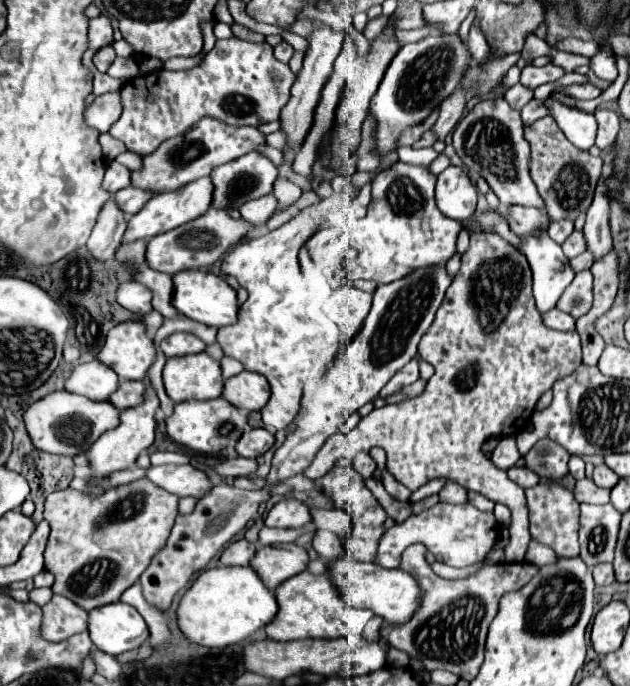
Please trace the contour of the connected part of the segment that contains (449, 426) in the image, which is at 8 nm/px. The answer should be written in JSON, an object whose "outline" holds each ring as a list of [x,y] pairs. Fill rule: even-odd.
{"outline":[[[474,232],[470,236],[470,248],[462,256],[462,268],[446,290],[444,302],[440,304],[434,324],[422,336],[418,344],[418,356],[434,366],[434,376],[428,380],[424,392],[418,398],[408,398],[398,404],[386,404],[384,408],[372,410],[364,416],[350,434],[332,434],[314,462],[304,470],[304,476],[318,480],[322,478],[340,458],[352,460],[356,452],[380,446],[388,456],[388,472],[404,484],[408,490],[416,490],[434,478],[448,478],[458,482],[466,490],[474,490],[494,502],[502,502],[512,510],[512,524],[508,528],[510,542],[504,546],[506,562],[522,562],[530,544],[528,512],[524,490],[514,484],[508,474],[482,454],[480,446],[492,436],[518,434],[524,424],[518,424],[518,416],[532,416],[538,398],[554,386],[558,378],[570,376],[582,364],[580,336],[578,332],[556,332],[542,324],[540,312],[536,310],[532,296],[532,272],[526,256],[504,242],[496,234]]]}

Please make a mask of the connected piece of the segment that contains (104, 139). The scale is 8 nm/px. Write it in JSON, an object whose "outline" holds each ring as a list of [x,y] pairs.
{"outline":[[[100,134],[100,144],[102,144],[104,156],[106,156],[108,160],[114,160],[118,154],[122,154],[122,152],[126,152],[126,150],[128,150],[120,140],[112,138],[110,134]]]}

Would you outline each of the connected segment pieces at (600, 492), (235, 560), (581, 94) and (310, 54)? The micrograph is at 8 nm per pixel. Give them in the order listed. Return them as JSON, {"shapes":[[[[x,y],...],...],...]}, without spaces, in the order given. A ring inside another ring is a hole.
{"shapes":[[[[590,478],[578,480],[574,486],[574,498],[580,504],[608,504],[610,490],[596,486]]],[[[236,540],[232,542],[220,556],[218,562],[222,562],[222,566],[248,566],[250,558],[256,554],[256,546],[248,540]]],[[[574,84],[574,86],[568,86],[568,88],[562,88],[558,92],[566,92],[570,94],[572,98],[578,98],[578,100],[592,100],[592,98],[598,98],[600,96],[600,90],[592,84]]],[[[326,26],[326,28],[316,30],[308,38],[308,42],[310,42],[310,48],[308,48],[308,52],[304,56],[304,66],[302,66],[302,70],[300,70],[300,74],[298,74],[294,86],[292,86],[292,96],[290,96],[286,108],[282,108],[282,114],[280,114],[282,130],[286,132],[288,144],[294,150],[300,148],[300,144],[304,142],[304,138],[306,138],[312,122],[314,122],[314,110],[318,106],[320,92],[322,92],[322,88],[324,88],[324,84],[326,84],[326,80],[328,80],[328,76],[332,72],[332,64],[334,64],[338,52],[342,48],[342,34],[336,34],[334,30],[330,30],[330,26]]]]}

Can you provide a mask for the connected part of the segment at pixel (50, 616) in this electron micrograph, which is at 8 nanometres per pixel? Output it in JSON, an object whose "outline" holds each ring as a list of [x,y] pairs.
{"outline":[[[54,594],[52,600],[42,610],[44,610],[42,636],[50,642],[60,642],[86,630],[88,612],[78,608],[78,604],[66,600],[64,596]]]}

